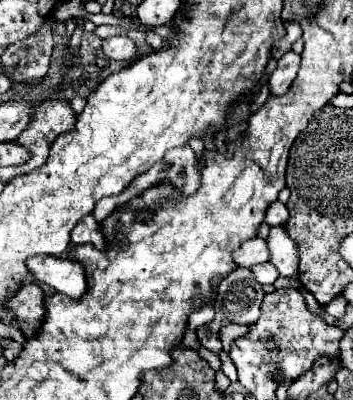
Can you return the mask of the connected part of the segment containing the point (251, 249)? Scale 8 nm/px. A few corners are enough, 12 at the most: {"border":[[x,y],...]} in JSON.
{"border":[[244,241],[232,259],[238,267],[254,267],[270,259],[266,241]]}

